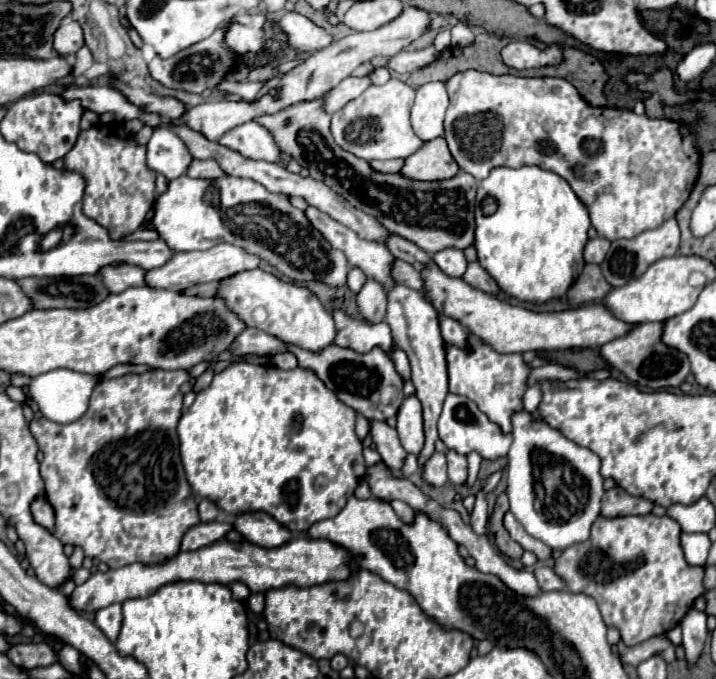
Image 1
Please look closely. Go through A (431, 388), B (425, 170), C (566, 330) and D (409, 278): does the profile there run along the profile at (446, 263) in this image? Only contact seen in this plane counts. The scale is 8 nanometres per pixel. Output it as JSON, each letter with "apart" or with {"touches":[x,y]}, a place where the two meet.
{"A":"apart","B":"apart","C":{"touches":[442,270]},"D":"apart"}

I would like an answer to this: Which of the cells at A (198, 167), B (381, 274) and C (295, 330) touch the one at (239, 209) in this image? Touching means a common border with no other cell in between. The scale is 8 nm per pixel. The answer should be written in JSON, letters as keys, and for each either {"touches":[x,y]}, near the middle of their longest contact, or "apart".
{"A":{"touches":[205,178]},"B":{"touches":[326,240]},"C":{"touches":[289,279]}}

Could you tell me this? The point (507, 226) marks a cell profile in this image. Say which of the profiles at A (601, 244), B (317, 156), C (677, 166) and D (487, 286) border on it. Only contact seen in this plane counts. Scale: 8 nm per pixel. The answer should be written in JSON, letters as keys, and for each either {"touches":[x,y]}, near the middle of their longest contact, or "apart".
{"A":{"touches":[583,251]},"B":{"touches":[474,212]},"C":{"touches":[553,172]},"D":{"touches":[488,273]}}

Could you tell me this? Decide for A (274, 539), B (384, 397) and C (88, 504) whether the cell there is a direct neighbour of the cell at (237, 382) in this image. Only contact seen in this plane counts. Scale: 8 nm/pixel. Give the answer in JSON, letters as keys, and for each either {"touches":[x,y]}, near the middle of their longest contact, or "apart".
{"A":{"touches":[267,514]},"B":{"touches":[328,388]},"C":{"touches":[181,459]}}

